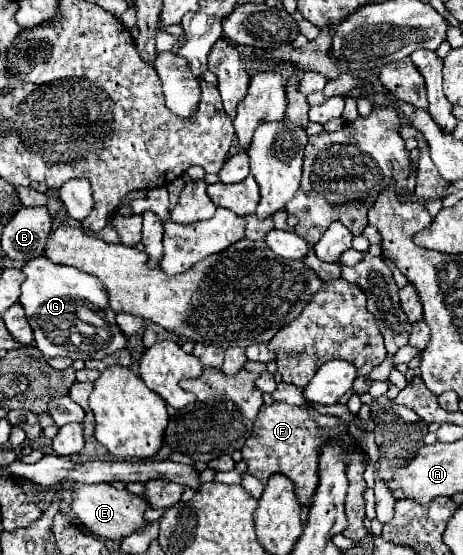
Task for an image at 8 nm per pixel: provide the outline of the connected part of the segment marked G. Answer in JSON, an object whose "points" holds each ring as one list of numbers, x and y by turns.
{"points":[[46,256,42,258,34,258,30,260,22,272,26,274,26,282,22,284,22,296,20,296,20,304,24,304,28,322,34,330,34,340,36,340,36,348,42,352,42,356,48,358,70,358,70,360,102,360,104,356,114,354,116,350,124,350,128,344,126,334,118,328,118,324,114,322,114,310,110,308,108,302,108,292,102,286,102,282,86,272,80,272,78,268,70,268,70,266,62,266,62,264,54,264,50,262]]}

